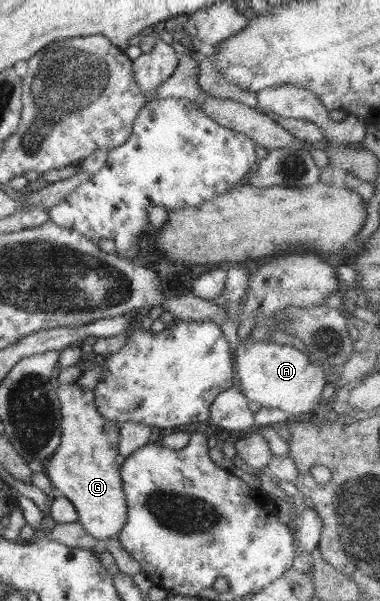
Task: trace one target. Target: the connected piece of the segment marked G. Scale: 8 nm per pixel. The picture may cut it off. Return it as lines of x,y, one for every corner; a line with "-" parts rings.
57,384
61,404
61,441
44,466
51,485
60,490
78,513
84,530
101,545
106,539
116,539
127,519
126,497
119,473
119,425
107,421
98,412
95,392
78,384

